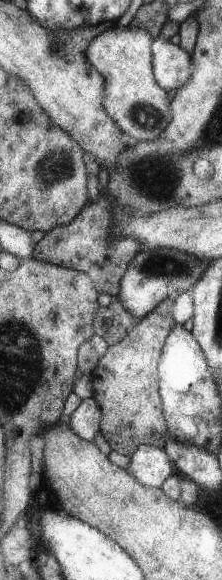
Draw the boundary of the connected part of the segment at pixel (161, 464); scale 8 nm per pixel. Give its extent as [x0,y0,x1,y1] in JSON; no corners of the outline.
[129,444,176,488]

